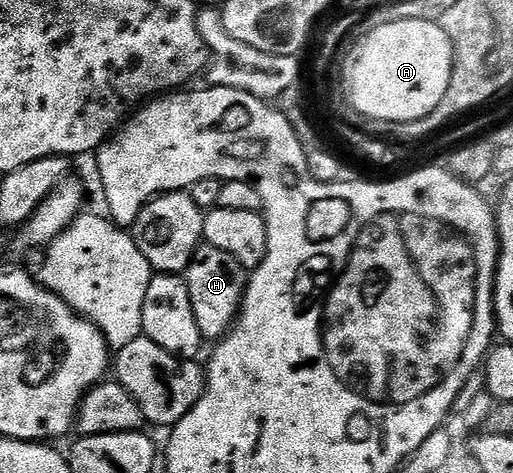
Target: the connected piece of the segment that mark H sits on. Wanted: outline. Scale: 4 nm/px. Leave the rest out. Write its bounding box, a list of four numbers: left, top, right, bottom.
[186,243,249,343]

